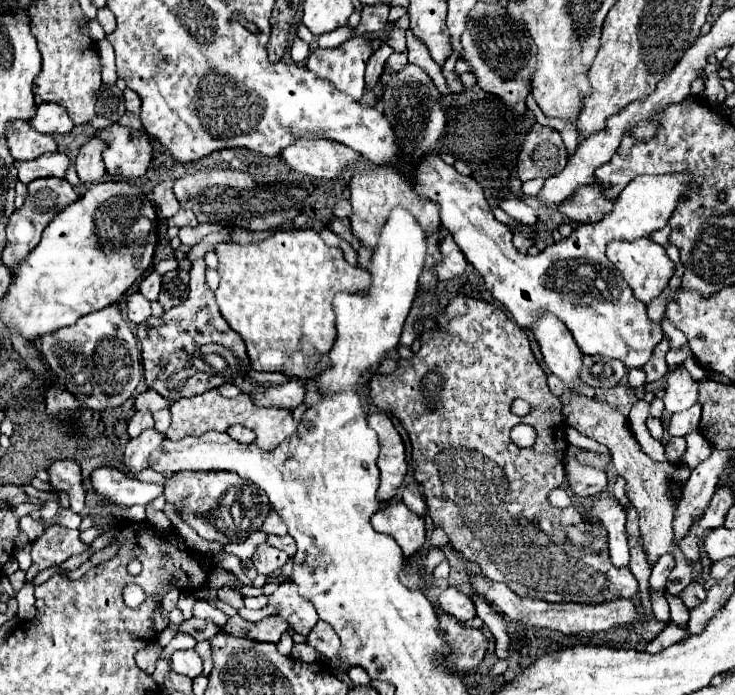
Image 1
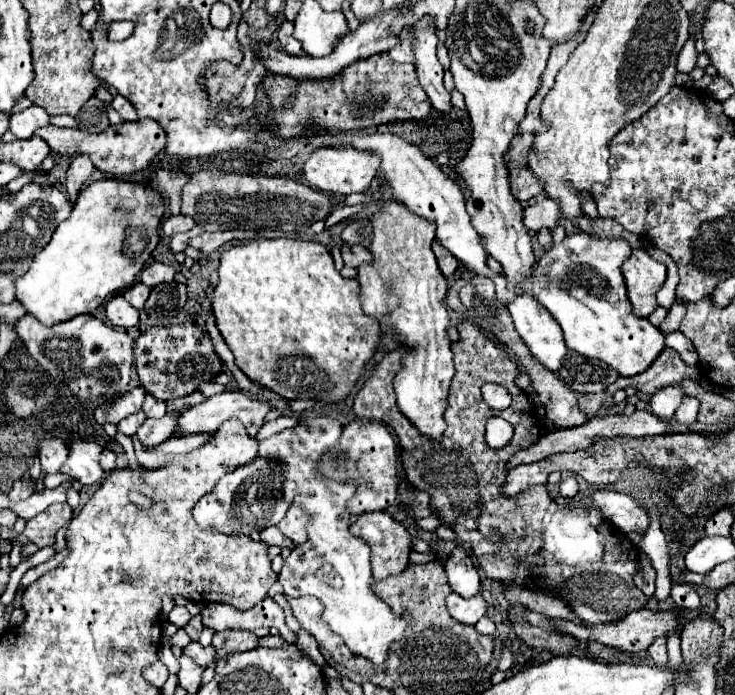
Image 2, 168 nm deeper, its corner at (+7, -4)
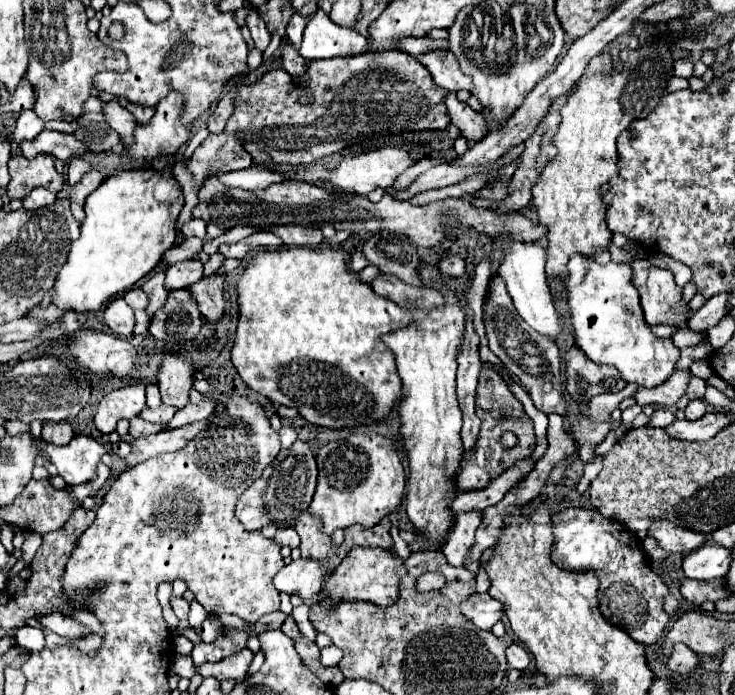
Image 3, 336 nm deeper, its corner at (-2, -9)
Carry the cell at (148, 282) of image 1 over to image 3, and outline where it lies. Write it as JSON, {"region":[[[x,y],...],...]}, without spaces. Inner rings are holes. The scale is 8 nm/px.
{"region":[[[133,286],[125,296],[123,296],[125,302],[129,302],[129,306],[133,310],[145,310],[147,308],[147,294],[139,288],[139,286]]]}

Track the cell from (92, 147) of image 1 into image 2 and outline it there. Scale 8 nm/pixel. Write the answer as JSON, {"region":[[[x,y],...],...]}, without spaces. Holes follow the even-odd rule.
{"region":[[[78,155],[66,173],[66,191],[70,195],[70,201],[76,201],[80,189],[88,183],[90,175],[94,171],[94,163],[90,161],[88,155]]]}

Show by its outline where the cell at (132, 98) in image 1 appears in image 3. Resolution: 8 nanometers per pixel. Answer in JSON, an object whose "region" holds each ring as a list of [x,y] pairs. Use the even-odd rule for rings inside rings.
{"region":[[[133,102],[127,104],[127,110],[137,118],[139,124],[147,124],[147,122],[151,120],[153,112],[155,112],[151,106],[137,106],[137,104],[133,104]]]}

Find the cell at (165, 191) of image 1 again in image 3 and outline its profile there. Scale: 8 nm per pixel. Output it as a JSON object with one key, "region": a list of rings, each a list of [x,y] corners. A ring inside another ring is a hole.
{"region":[[[211,134],[203,144],[193,152],[187,168],[193,170],[193,176],[199,184],[207,180],[207,170],[243,170],[251,166],[249,154],[243,150],[239,140],[231,134]]]}

